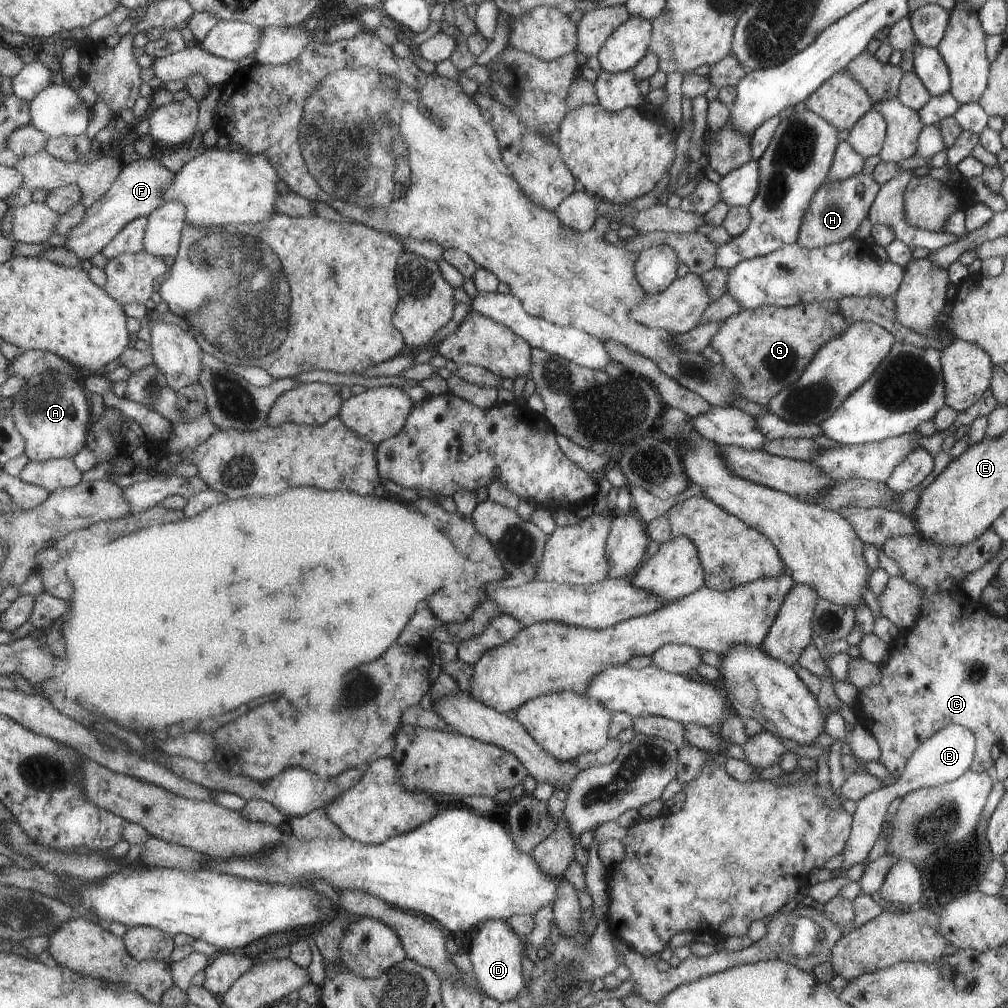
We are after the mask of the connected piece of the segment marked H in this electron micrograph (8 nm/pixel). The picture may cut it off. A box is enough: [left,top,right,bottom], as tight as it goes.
[797,174,881,248]

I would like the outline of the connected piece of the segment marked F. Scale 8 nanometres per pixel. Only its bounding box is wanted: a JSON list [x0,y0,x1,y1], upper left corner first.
[66,157,174,261]

